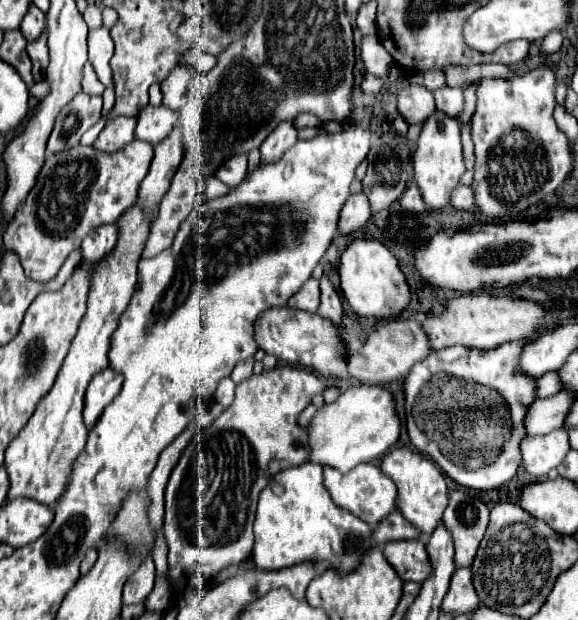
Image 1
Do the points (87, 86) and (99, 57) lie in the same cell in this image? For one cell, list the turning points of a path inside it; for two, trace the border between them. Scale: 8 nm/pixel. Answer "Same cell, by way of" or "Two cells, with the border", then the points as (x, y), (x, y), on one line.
Two cells, with the border (88, 62), (92, 64), (92, 67), (94, 68), (94, 71), (96, 72), (98, 79), (105, 85), (105, 88)

